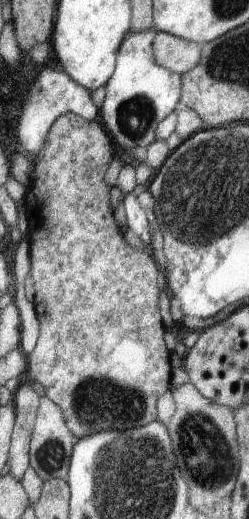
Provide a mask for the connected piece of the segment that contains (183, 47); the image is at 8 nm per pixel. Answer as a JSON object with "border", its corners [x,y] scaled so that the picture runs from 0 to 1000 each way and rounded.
{"border":[[[639,60],[614,87],[627,116],[719,145],[787,127],[811,96],[811,85],[679,67],[659,60]]]}

